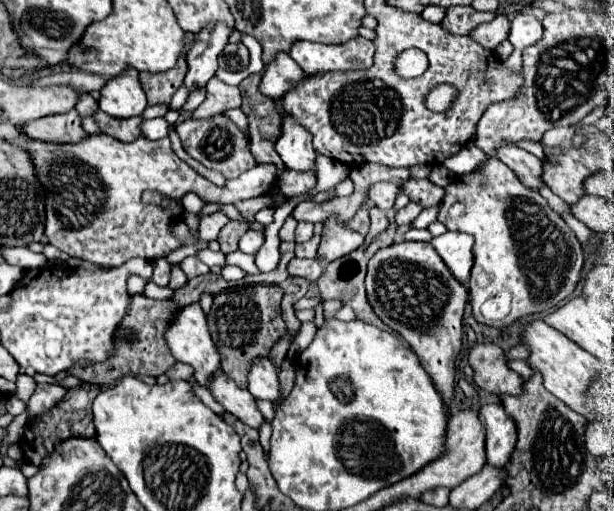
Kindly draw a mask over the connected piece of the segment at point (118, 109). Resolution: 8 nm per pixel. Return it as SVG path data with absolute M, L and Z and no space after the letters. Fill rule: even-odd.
M125 71L125 75L111 79L101 89L99 107L103 113L115 119L129 119L145 111L147 99L145 93L141 91L141 85L137 83L137 75L139 75L137 71Z

